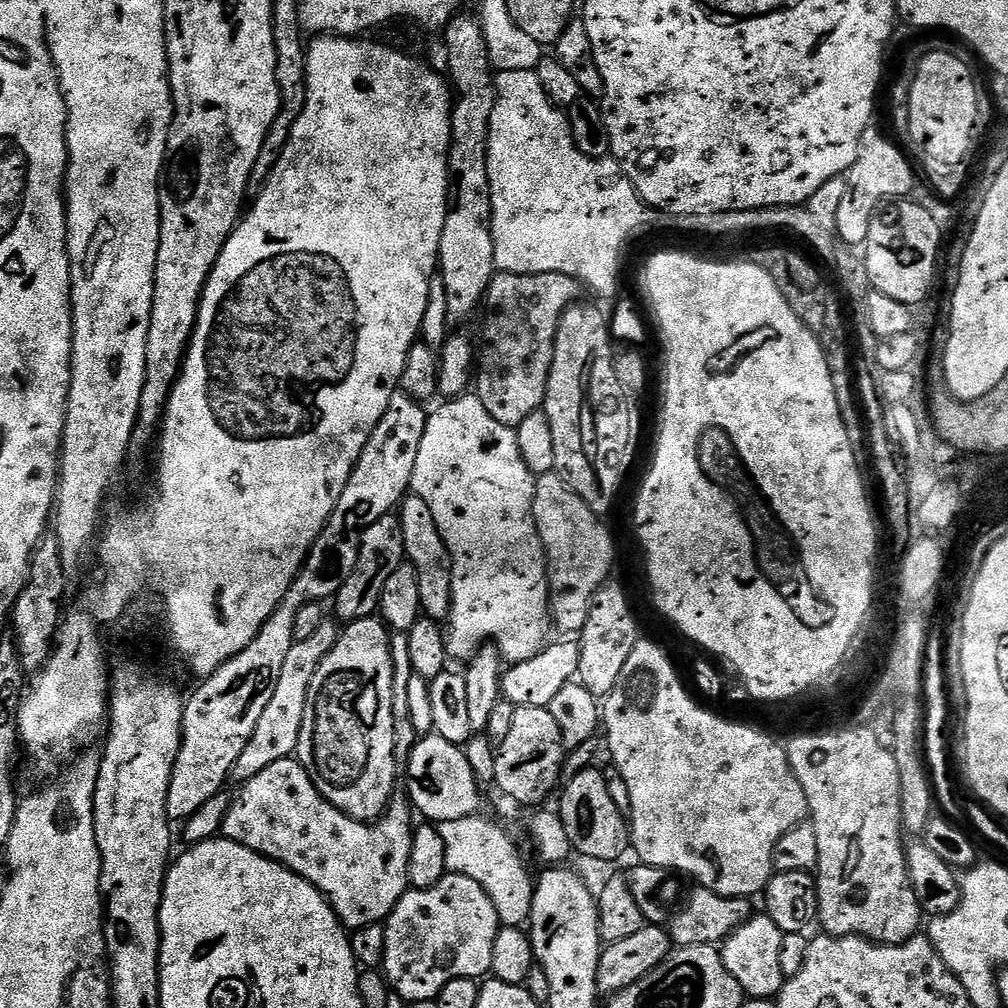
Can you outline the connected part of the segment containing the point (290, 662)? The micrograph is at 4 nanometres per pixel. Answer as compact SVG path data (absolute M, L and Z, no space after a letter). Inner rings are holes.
M325 618L314 634L292 643L290 654L286 654L286 662L282 662L282 674L278 674L278 686L274 686L274 694L270 694L270 702L266 710L262 710L262 718L258 718L258 726L254 726L254 734L250 742L246 742L246 750L238 754L238 762L234 762L231 779L243 782L262 774L266 766L274 766L274 762L289 759L298 746L298 738L302 734L302 718L306 718L306 698L310 694L310 682L326 654L336 645L338 624L335 619Z

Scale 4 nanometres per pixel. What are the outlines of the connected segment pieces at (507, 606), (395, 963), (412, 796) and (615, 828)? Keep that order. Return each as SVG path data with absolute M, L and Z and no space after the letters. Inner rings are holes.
M465 394L449 399L435 413L429 415L426 422L426 434L422 434L422 446L418 446L418 462L414 462L414 474L412 475L411 491L426 506L430 506L430 514L434 514L434 522L438 522L438 530L448 547L448 562L452 565L452 605L448 611L444 644L448 648L448 655L453 661L467 662L479 650L489 642L494 645L505 661L512 664L521 664L530 658L534 658L549 643L548 631L553 631L554 621L550 611L550 593L548 590L547 571L540 570L537 576L532 576L532 544L534 548L534 514L532 503L534 502L534 490L536 489L536 477L526 466L522 458L522 450L518 450L518 438L516 429L510 426L502 426L482 406L482 402L474 394Z
M445 874L434 886L429 888L412 888L405 892L404 897L394 906L394 910L389 914L387 920L383 921L383 926L386 934L386 954L384 955L382 971L387 979L389 989L405 1002L435 1000L436 996L446 986L446 982L454 982L458 978L479 981L481 978L487 977L492 971L494 938L499 934L502 927L498 918L498 910L494 910L494 902L490 902L486 890L482 890L482 886L478 886L478 882L474 882L474 878L466 878L462 874Z
M430 735L420 738L412 748L406 765L408 789L406 795L415 811L424 815L428 822L457 820L475 816L481 811L481 785L477 783L474 770L464 756L464 748L446 742L446 738Z
M596 766L584 768L567 782L568 785L563 785L564 793L563 788L559 793L558 811L573 849L592 860L616 860L624 851L629 851L630 824L625 813L620 812L610 799L603 771Z

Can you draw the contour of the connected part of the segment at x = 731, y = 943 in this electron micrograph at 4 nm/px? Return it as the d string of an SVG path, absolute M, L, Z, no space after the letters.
M753 914L723 940L720 957L724 960L726 970L734 974L734 982L742 986L745 997L771 1000L780 995L786 979L782 974L782 966L778 963L783 937L780 927L767 914Z

